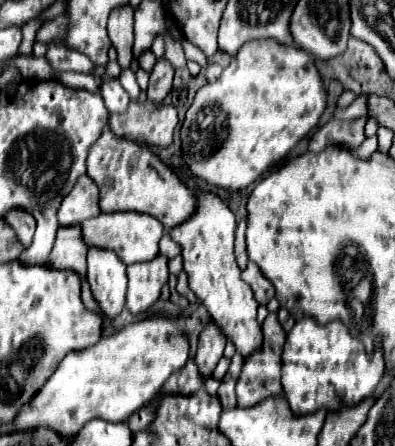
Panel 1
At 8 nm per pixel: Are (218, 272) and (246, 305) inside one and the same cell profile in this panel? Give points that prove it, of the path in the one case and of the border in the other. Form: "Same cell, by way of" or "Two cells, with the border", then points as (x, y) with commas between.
Same cell, by way of (230, 278), (243, 304)

